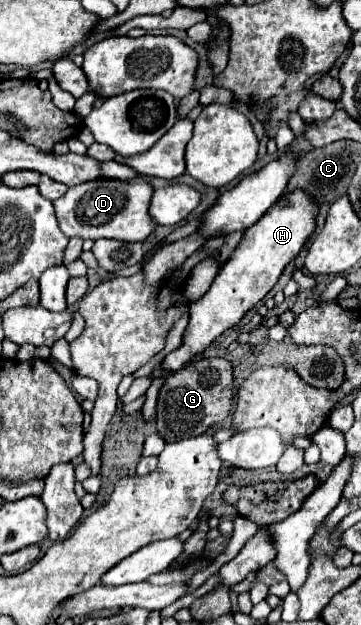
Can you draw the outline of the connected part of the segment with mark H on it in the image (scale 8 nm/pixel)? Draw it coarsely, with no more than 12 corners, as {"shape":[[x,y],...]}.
{"shape":[[302,190],[244,232],[190,304],[168,376],[206,350],[278,282],[316,232]]}

